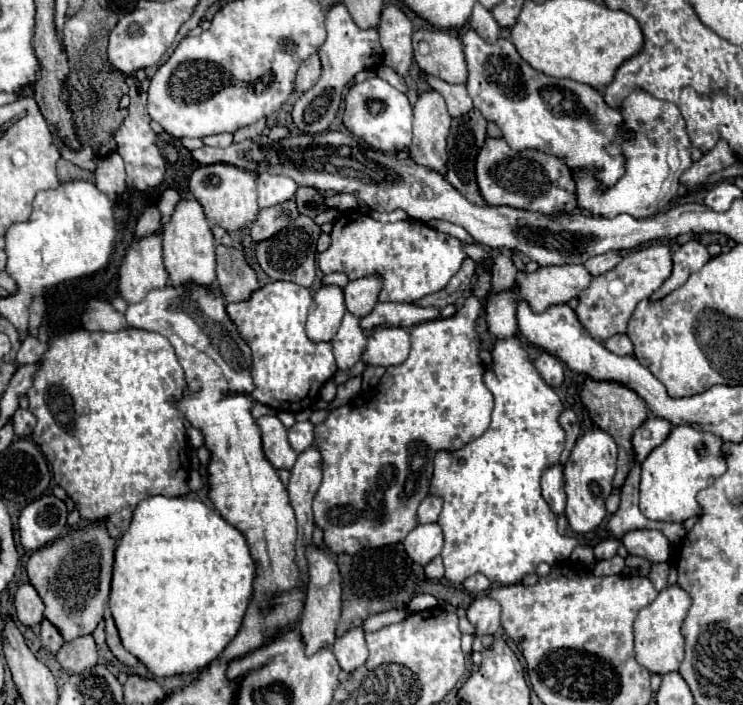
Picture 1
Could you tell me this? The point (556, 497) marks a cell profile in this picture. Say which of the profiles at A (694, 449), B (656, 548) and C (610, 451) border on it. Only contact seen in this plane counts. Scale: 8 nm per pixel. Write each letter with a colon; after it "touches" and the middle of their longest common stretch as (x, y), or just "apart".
A: apart
B: apart
C: touches (563, 489)

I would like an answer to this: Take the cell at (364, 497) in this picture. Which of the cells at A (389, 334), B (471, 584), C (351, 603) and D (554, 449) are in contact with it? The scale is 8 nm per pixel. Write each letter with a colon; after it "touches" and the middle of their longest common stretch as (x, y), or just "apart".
A: touches (408, 353)
B: apart
C: touches (367, 549)
D: touches (472, 439)

